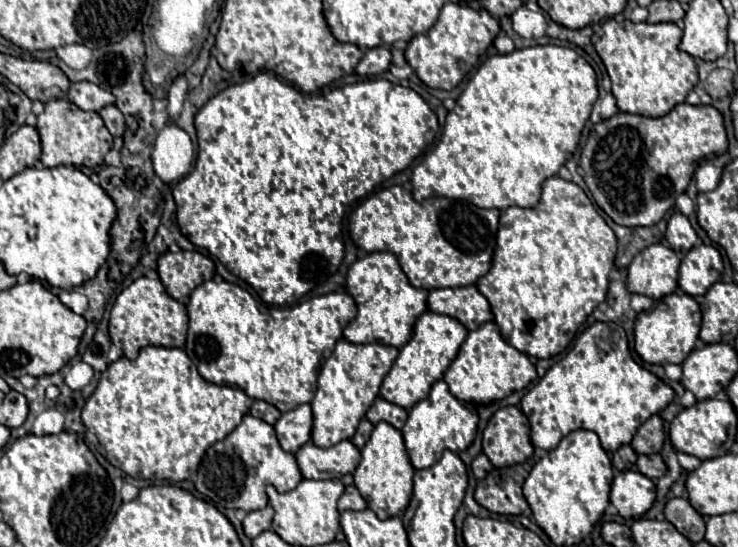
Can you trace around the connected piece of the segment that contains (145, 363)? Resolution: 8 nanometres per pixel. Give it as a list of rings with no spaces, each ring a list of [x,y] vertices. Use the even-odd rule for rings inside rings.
[[[149,345],[141,349],[135,361],[121,357],[101,373],[99,385],[87,399],[81,417],[85,427],[95,433],[99,443],[105,447],[109,463],[123,469],[127,475],[135,479],[185,481],[197,473],[205,451],[213,443],[225,439],[241,423],[243,415],[249,413],[251,403],[253,399],[247,397],[241,389],[205,381],[183,349]]]

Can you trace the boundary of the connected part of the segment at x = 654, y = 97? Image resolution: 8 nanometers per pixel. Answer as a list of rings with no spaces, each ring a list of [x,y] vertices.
[[[607,19],[591,37],[595,51],[611,77],[611,91],[623,113],[663,117],[675,105],[685,103],[687,93],[697,85],[699,73],[689,53],[679,51],[683,31],[677,23],[631,23]]]

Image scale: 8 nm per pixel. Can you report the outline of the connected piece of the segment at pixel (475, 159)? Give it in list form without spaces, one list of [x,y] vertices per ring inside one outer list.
[[[535,45],[535,47],[527,47],[527,49],[515,49],[509,55],[493,55],[489,57],[473,75],[473,79],[469,81],[469,85],[465,87],[465,91],[461,93],[461,97],[457,99],[457,105],[449,111],[443,133],[439,143],[425,153],[423,161],[413,169],[411,175],[411,183],[413,183],[413,197],[417,201],[429,199],[429,197],[451,197],[451,199],[463,199],[463,201],[471,201],[477,207],[485,207],[485,209],[507,209],[507,207],[537,207],[539,197],[541,197],[541,183],[553,175],[559,173],[561,165],[565,165],[573,151],[577,149],[577,143],[581,139],[581,131],[591,115],[593,103],[597,101],[597,77],[593,79],[595,71],[593,67],[573,49],[569,47],[559,47],[559,45]]]

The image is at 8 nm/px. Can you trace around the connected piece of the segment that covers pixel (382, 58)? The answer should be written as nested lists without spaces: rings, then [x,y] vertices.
[[[375,47],[365,51],[363,59],[357,65],[357,73],[363,77],[371,77],[371,75],[381,75],[389,69],[391,65],[391,51],[387,47]]]

